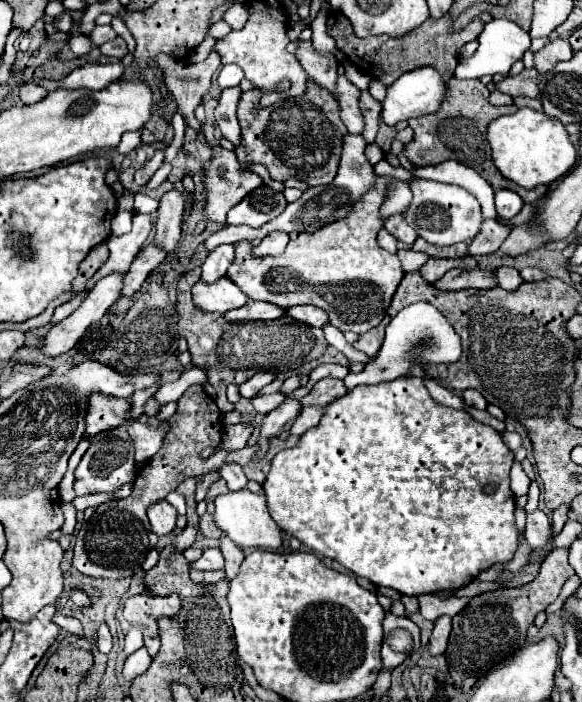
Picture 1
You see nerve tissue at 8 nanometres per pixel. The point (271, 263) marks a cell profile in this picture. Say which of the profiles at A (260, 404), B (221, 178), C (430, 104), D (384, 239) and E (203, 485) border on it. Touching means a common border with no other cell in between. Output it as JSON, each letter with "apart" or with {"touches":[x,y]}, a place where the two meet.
{"A":"apart","B":"apart","C":"apart","D":{"touches":[380,246]},"E":"apart"}

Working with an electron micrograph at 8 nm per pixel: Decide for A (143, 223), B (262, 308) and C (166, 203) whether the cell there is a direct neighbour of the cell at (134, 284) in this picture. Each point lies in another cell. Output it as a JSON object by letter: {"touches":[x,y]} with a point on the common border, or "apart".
{"A":{"touches":[133,259]},"B":"apart","C":{"touches":[161,248]}}

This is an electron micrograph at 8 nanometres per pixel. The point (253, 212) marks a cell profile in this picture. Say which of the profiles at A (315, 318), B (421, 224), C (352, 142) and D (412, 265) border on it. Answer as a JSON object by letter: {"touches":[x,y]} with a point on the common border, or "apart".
{"A":"apart","B":"apart","C":{"touches":[274,218]},"D":"apart"}

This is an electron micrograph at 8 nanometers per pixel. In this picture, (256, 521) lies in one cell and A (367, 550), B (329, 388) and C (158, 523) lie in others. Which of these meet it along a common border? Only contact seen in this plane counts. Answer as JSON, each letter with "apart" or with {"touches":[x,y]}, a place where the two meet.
{"A":{"touches":[272,516]},"B":"apart","C":"apart"}

